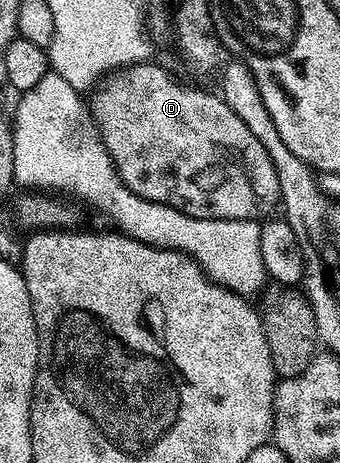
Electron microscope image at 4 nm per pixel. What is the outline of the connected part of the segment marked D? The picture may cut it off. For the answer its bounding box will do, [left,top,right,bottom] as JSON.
[91,62,281,221]

